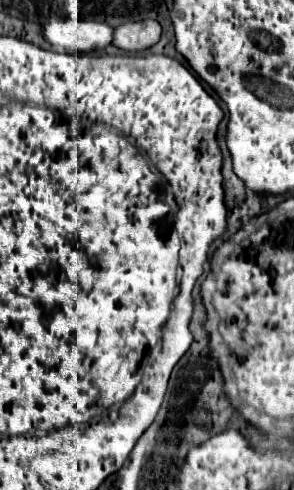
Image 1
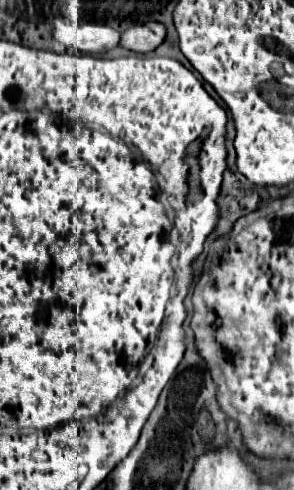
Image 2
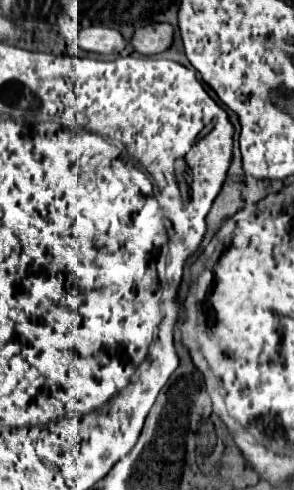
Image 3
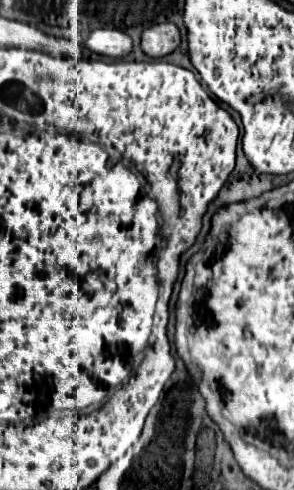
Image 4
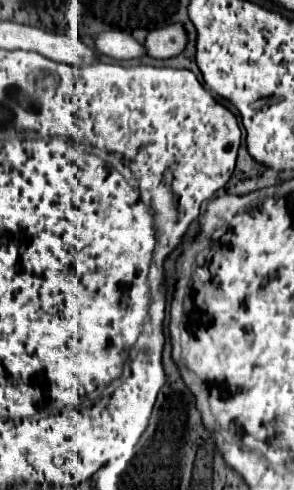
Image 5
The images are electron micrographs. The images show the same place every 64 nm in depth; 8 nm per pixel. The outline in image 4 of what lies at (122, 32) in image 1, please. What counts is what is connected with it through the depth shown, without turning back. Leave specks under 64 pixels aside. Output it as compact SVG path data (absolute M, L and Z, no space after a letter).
M156 24L142 32L140 36L140 48L150 58L160 58L176 50L180 44L180 32L174 24Z

